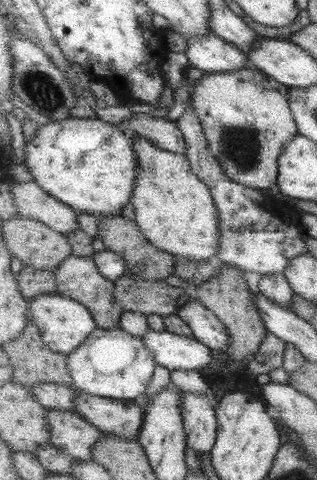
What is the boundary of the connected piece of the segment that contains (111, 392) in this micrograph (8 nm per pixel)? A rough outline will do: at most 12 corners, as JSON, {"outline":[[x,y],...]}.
{"outline":[[95,328],[67,365],[88,394],[139,401],[156,361],[144,339]]}

